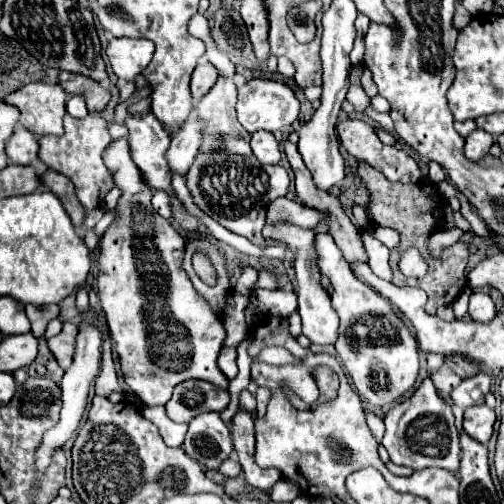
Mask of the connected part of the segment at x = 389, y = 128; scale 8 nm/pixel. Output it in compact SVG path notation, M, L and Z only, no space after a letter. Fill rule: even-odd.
M370 105L366 109L366 115L376 122L378 122L387 132L393 133L394 132L394 123L390 117L389 113L380 114L376 112L372 106Z

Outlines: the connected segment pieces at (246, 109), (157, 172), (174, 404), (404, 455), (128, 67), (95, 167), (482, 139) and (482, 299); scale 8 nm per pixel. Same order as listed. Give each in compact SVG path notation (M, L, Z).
M254 78L250 82L246 82L240 90L238 90L238 120L240 124L252 134L256 130L268 130L268 132L276 132L276 130L284 130L288 128L296 118L298 118L298 98L294 96L294 92L276 80L260 80Z
M148 110L146 114L128 114L126 128L132 160L142 170L148 186L152 186L154 190L162 188L170 192L170 172L164 158L170 138L162 130L158 118L152 114L152 110Z
M186 380L174 388L166 414L174 422L190 422L202 412L224 412L230 404L230 394L210 382Z
M430 378L422 380L416 392L404 400L394 404L386 418L386 432L382 438L384 448L390 454L394 464L410 466L414 470L420 468L446 468L456 470L460 464L460 444L458 444L458 430L454 426L452 408L436 394L436 388Z
M114 38L106 48L108 60L114 74L120 80L134 80L144 72L154 54L154 44L150 40L132 40L132 38Z
M88 114L82 120L66 116L64 118L64 128L66 128L64 136L60 136L60 138L58 136L42 136L38 140L40 160L48 168L52 168L52 170L56 170L56 172L60 172L60 174L64 174L66 178L72 180L72 184L76 188L76 196L78 196L78 200L82 202L82 206L86 210L100 208L102 202L104 202L104 196L108 194L108 190L114 188L112 176L110 176L108 168L102 162L102 152L112 140L108 130L106 130L106 124L108 122L104 118L94 116L94 114Z
M474 130L464 144L464 158L468 158L470 162L480 162L480 158L484 158L490 150L490 146L494 144L494 138L484 132L484 130Z
M472 292L468 314L472 316L472 320L484 322L484 324L494 320L494 302L492 302L492 298L484 292Z

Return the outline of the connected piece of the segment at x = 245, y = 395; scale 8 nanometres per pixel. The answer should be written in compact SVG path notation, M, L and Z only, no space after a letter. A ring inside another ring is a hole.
M248 390L240 392L240 408L248 410L248 414L256 414L256 396Z

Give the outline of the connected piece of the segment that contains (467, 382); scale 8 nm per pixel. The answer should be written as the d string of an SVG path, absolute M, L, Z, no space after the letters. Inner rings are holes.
M480 372L476 376L464 378L458 388L452 390L452 398L460 408L470 408L474 404L484 404L484 396L490 392L490 376Z

